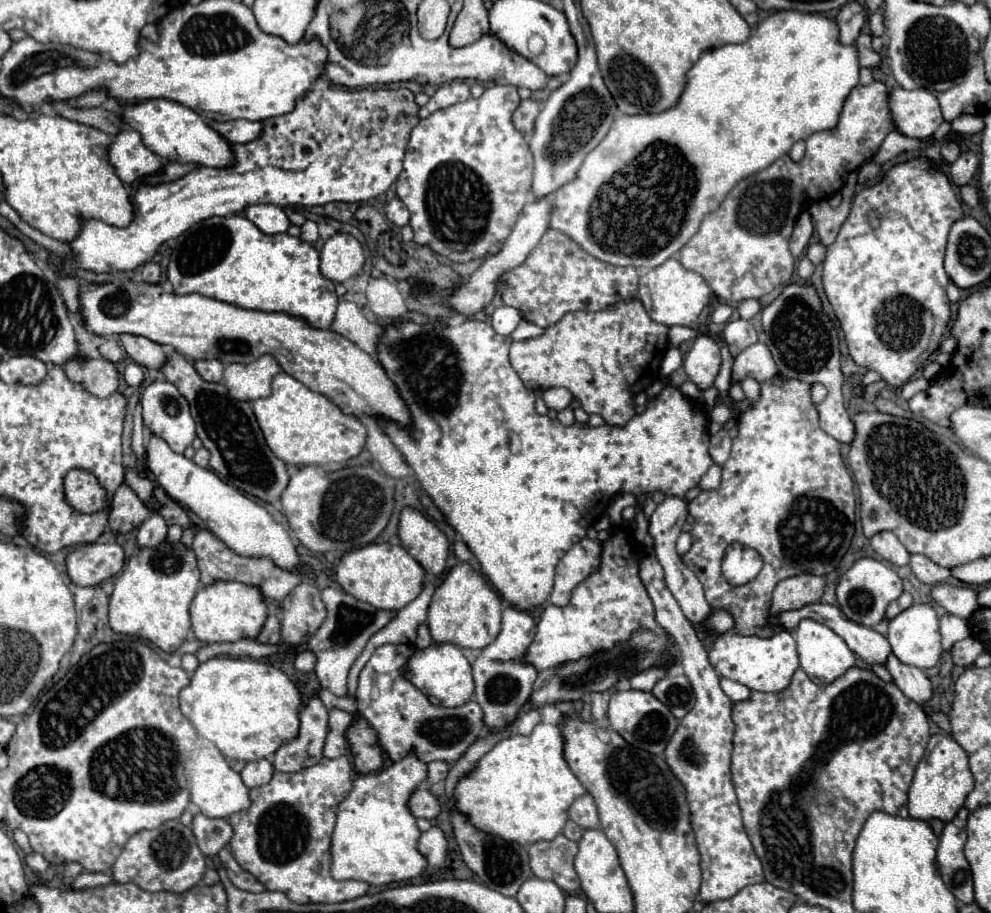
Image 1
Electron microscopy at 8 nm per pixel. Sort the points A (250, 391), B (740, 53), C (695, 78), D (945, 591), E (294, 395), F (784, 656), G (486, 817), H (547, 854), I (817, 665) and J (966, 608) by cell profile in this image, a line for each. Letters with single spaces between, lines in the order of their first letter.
A
B C
D J
E
F
G
H
I

